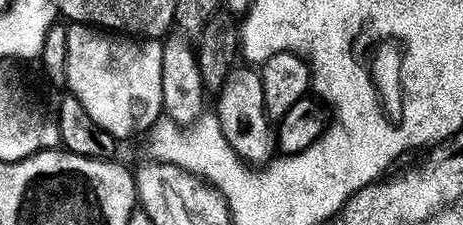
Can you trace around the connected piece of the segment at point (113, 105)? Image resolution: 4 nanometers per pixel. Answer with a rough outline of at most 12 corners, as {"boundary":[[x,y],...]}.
{"boundary":[[67,29],[66,87],[123,142],[164,115],[163,44]]}

